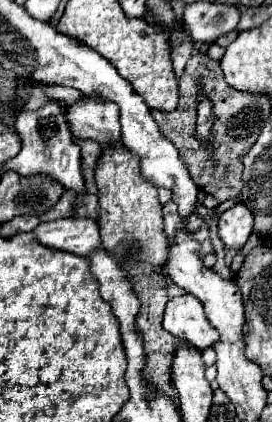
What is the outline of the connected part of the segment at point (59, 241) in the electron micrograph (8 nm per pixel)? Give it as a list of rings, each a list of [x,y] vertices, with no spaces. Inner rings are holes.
[[[70,217],[42,223],[36,229],[36,237],[46,247],[56,247],[60,251],[82,257],[88,257],[92,251],[102,249],[98,223],[90,217]]]

